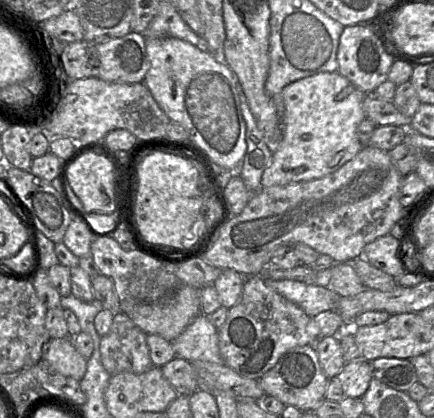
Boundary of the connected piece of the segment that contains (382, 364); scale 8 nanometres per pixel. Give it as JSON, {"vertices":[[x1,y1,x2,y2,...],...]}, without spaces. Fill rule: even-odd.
{"vertices":[[377,358,370,364,373,377,395,390,407,392,418,382,416,370,409,359]]}

